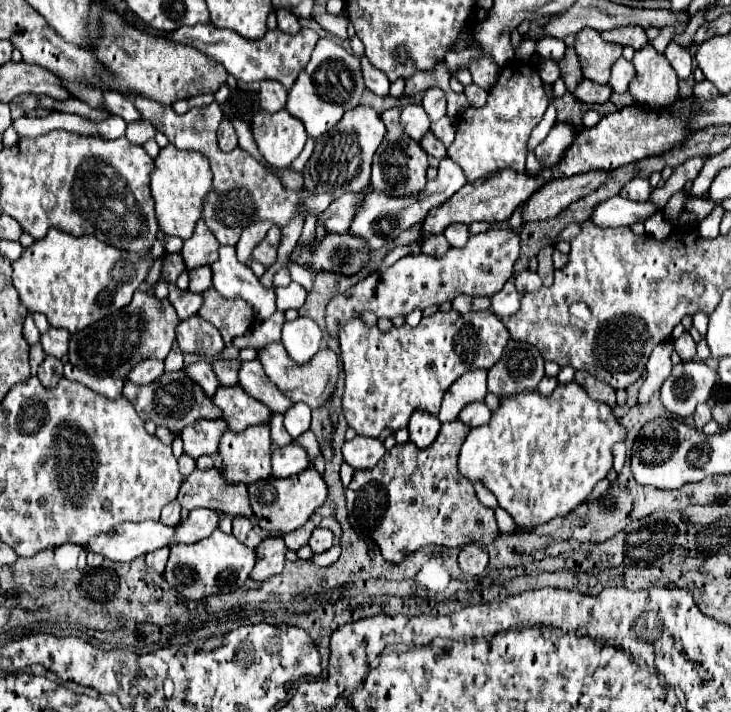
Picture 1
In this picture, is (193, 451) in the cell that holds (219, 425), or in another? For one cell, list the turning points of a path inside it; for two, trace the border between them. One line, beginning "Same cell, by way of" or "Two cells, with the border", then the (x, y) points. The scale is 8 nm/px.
Same cell, by way of (205, 444)

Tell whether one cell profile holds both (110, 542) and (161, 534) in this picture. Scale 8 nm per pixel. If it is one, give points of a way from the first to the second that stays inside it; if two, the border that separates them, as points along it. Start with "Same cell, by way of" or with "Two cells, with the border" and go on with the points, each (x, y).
Same cell, by way of (135, 543)

